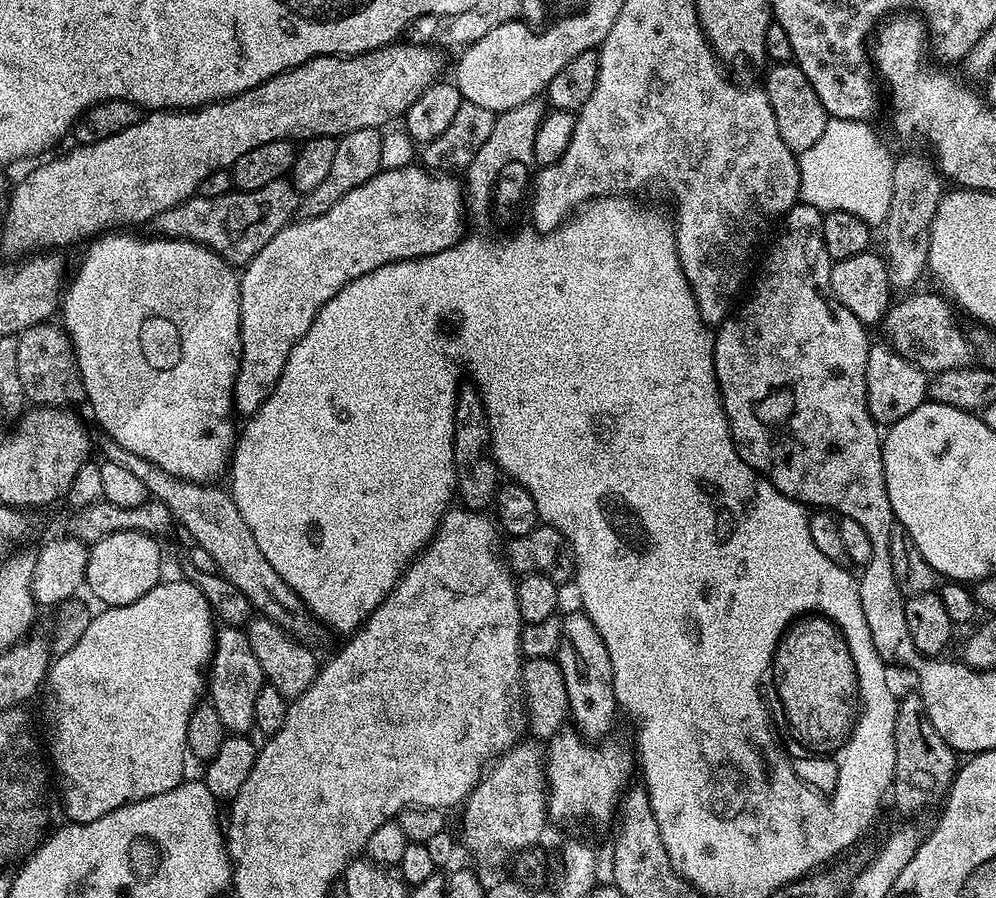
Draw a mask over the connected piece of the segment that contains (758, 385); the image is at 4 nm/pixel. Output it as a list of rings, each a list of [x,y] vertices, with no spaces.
[[[797,202],[785,215],[782,221],[784,229],[780,237],[772,244],[764,265],[760,268],[760,277],[752,288],[752,297],[744,304],[740,313],[729,315],[723,324],[719,325],[714,332],[714,370],[716,371],[716,385],[720,387],[720,400],[724,404],[724,413],[728,419],[728,430],[732,434],[732,440],[736,444],[738,454],[744,459],[755,472],[765,476],[779,492],[786,494],[786,498],[796,500],[805,506],[811,506],[816,510],[827,510],[840,518],[854,518],[866,530],[866,534],[873,544],[874,550],[870,554],[870,562],[862,565],[862,571],[858,576],[858,598],[862,602],[862,614],[866,618],[866,627],[870,629],[870,639],[874,642],[874,650],[878,650],[878,658],[886,666],[897,664],[900,668],[912,668],[918,661],[918,653],[914,642],[910,638],[910,630],[906,630],[906,610],[904,601],[906,594],[898,586],[898,578],[894,574],[894,562],[890,558],[890,542],[892,531],[898,525],[896,516],[890,506],[890,494],[886,494],[886,474],[882,466],[882,432],[876,420],[868,409],[866,398],[866,362],[868,361],[869,329],[846,306],[839,304],[834,298],[830,286],[830,270],[834,261],[828,256],[826,243],[823,242],[823,220],[825,213],[820,212],[814,206]]]

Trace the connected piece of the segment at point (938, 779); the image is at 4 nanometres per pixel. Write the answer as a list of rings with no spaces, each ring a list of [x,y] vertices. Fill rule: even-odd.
[[[912,690],[905,696],[901,695],[894,718],[894,778],[890,789],[891,795],[896,795],[897,810],[920,812],[935,800],[943,801],[952,786],[957,767],[957,753],[942,738],[942,734],[934,730],[919,691]]]

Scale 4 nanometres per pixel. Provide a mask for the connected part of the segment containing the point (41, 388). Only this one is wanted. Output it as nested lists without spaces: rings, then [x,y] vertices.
[[[45,322],[30,326],[16,337],[16,341],[18,342],[18,378],[22,378],[24,395],[33,405],[46,408],[68,408],[76,406],[72,404],[85,403],[84,383],[82,374],[78,370],[76,354],[72,351],[72,342],[68,338],[68,333],[59,323]]]

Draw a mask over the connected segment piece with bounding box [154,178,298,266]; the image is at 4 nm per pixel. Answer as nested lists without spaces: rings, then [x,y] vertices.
[[[291,179],[269,182],[262,190],[233,190],[222,198],[206,198],[199,194],[192,199],[158,214],[154,221],[159,235],[173,240],[193,240],[216,252],[233,266],[243,266],[260,253],[262,246],[274,238],[298,212],[298,193]]]

